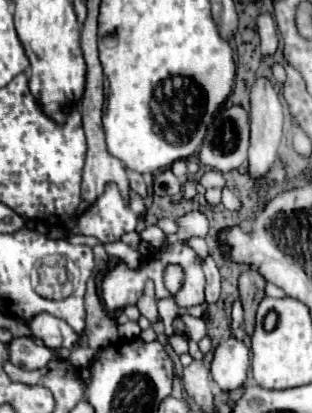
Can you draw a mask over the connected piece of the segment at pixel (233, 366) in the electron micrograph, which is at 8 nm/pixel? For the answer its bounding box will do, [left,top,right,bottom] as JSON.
[212,338,248,390]

